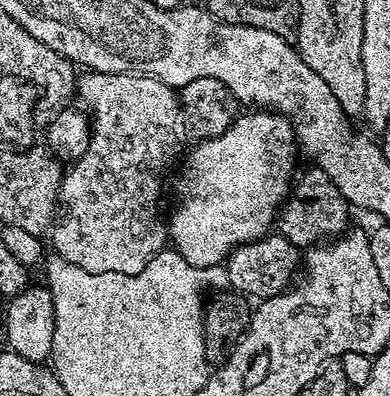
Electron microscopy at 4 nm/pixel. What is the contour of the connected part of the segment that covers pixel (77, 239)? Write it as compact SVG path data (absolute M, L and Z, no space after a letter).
M86 70L78 78L75 88L76 94L81 95L81 99L86 103L88 114L91 116L91 130L89 133L89 143L80 155L76 156L73 168L66 170L61 177L61 194L59 196L59 222L52 228L53 235L52 250L58 255L62 255L71 265L79 265L79 269L87 269L92 275L99 273L123 273L124 275L134 275L139 273L155 257L167 247L167 223L157 212L157 202L161 199L161 182L165 179L165 174L169 171L169 166L173 163L173 158L177 155L177 127L179 131L179 120L181 117L181 105L179 95L172 87L168 87L163 81L159 81L150 75L112 75L111 73L99 73L98 71Z

